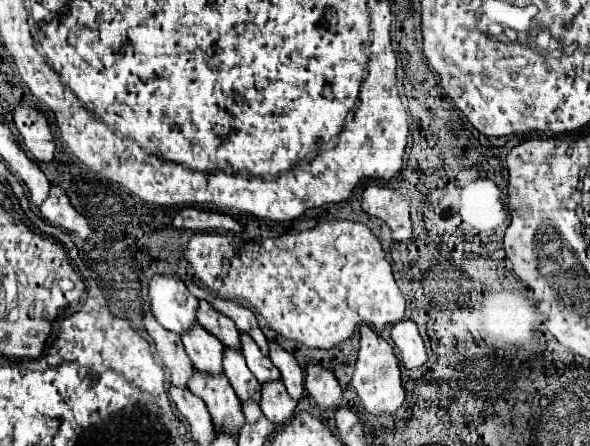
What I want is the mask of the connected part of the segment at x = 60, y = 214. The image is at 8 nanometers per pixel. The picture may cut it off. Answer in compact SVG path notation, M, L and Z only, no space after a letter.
M51 184L49 188L49 198L39 206L41 216L49 222L55 224L67 232L73 232L75 236L79 236L81 240L85 240L89 236L89 224L87 220L71 206L67 192L55 184Z

